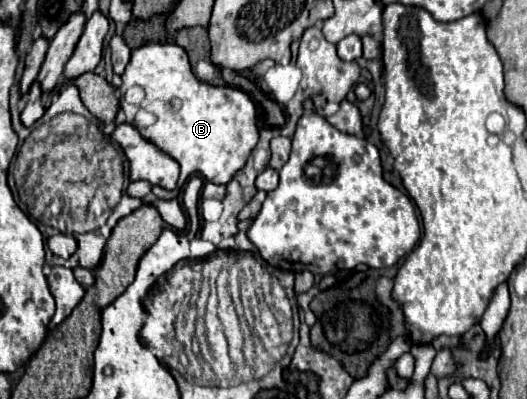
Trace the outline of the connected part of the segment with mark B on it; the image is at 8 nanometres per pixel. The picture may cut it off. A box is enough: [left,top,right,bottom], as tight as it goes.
[120,43,258,201]

